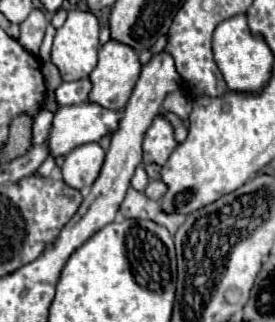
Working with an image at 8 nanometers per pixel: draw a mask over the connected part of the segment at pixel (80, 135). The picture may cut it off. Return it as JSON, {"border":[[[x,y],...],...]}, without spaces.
{"border":[[[90,103],[58,109],[48,135],[50,155],[62,157],[78,145],[98,141],[100,137],[108,135],[108,127],[114,131],[118,121],[120,115],[116,111],[108,111]]]}

